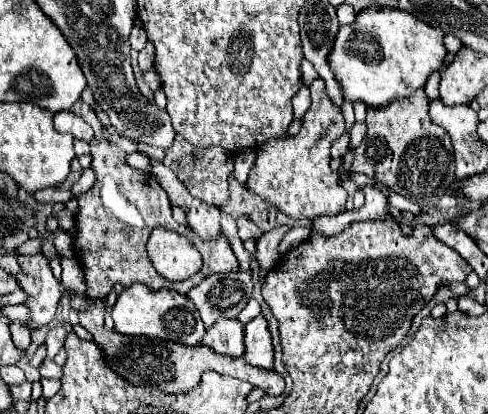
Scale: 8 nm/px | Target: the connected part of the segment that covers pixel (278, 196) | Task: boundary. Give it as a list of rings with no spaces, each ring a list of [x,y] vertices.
[[[315,79],[311,83],[311,107],[303,117],[303,127],[295,137],[267,141],[259,151],[255,165],[249,171],[247,187],[267,203],[275,205],[281,213],[293,219],[313,219],[319,215],[339,215],[345,211],[347,191],[339,185],[339,175],[329,167],[331,143],[345,133],[343,115],[333,109],[325,93],[325,83]]]

